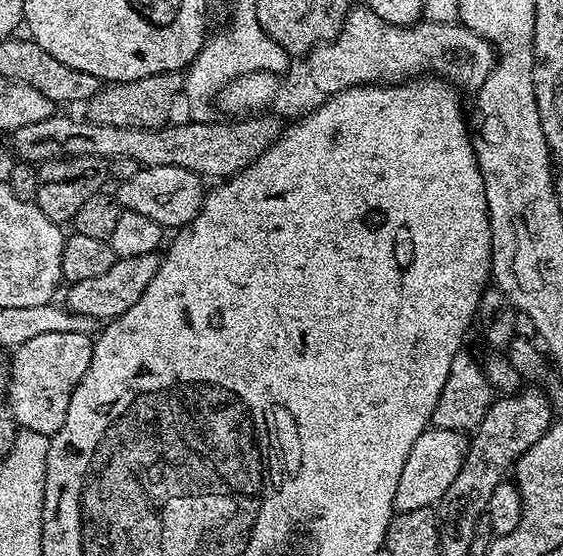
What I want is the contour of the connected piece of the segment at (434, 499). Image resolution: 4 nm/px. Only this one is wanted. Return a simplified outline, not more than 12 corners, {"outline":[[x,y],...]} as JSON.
{"outline":[[428,428],[412,444],[395,511],[437,507],[464,464],[463,431]]}

